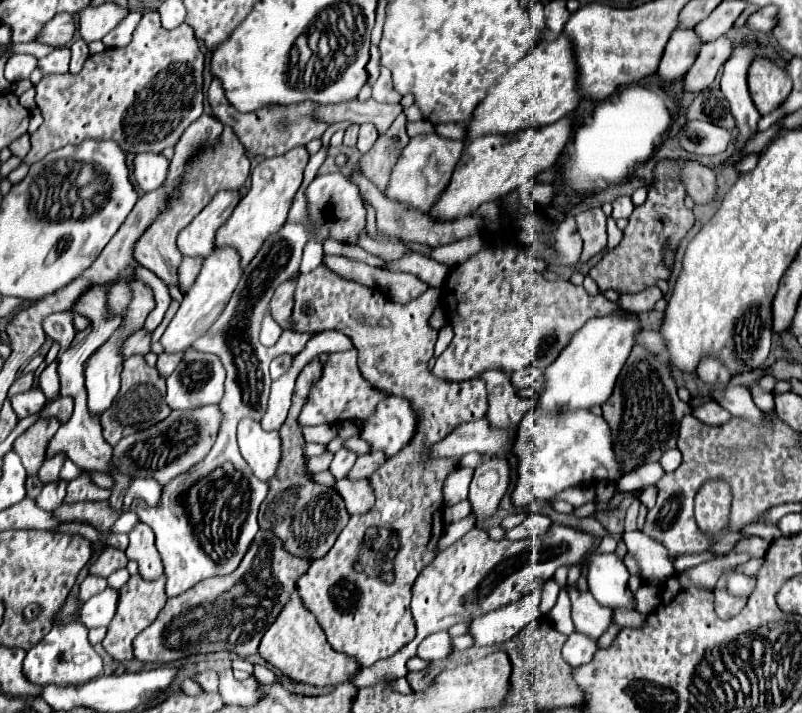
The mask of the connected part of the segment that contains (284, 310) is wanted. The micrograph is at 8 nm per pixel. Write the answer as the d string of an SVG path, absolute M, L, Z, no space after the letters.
M287 281L279 285L275 291L275 297L269 301L269 311L273 319L281 325L281 329L291 329L291 313L293 313L293 291L295 291L295 281Z

